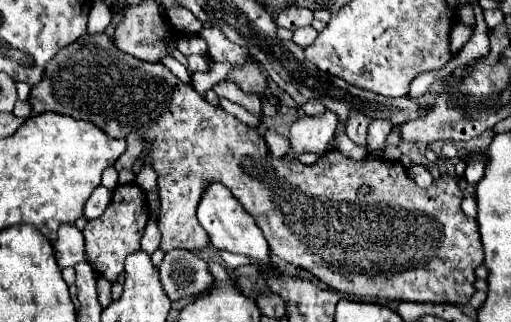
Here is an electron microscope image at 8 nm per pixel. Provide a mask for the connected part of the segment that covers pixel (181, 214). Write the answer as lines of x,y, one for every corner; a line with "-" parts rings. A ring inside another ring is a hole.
106,34
82,36
68,44
68,48
62,48
54,60
50,60
44,80
32,88
30,106
36,114
56,112
88,120
112,138
126,138
130,132
136,132
144,138
144,148
152,144
148,156
144,156
144,164
154,168
162,190
162,204
156,220
162,232
162,252
174,248
202,250
210,244
206,230
196,220
196,208
206,188
220,182
228,186
244,210
256,218
272,254
294,266
306,268
334,290
386,300
452,304
466,304
474,294
474,270
482,264
484,254
476,220
466,218
460,210
460,180
450,174
442,174
430,188
422,190
408,178
400,162
378,160
374,156
356,162
330,150
312,166
304,166
298,160
272,158
258,130
244,126
224,108
208,104
164,64
148,64
120,52
-
364,184
370,186
372,192
368,196
358,196
358,188

